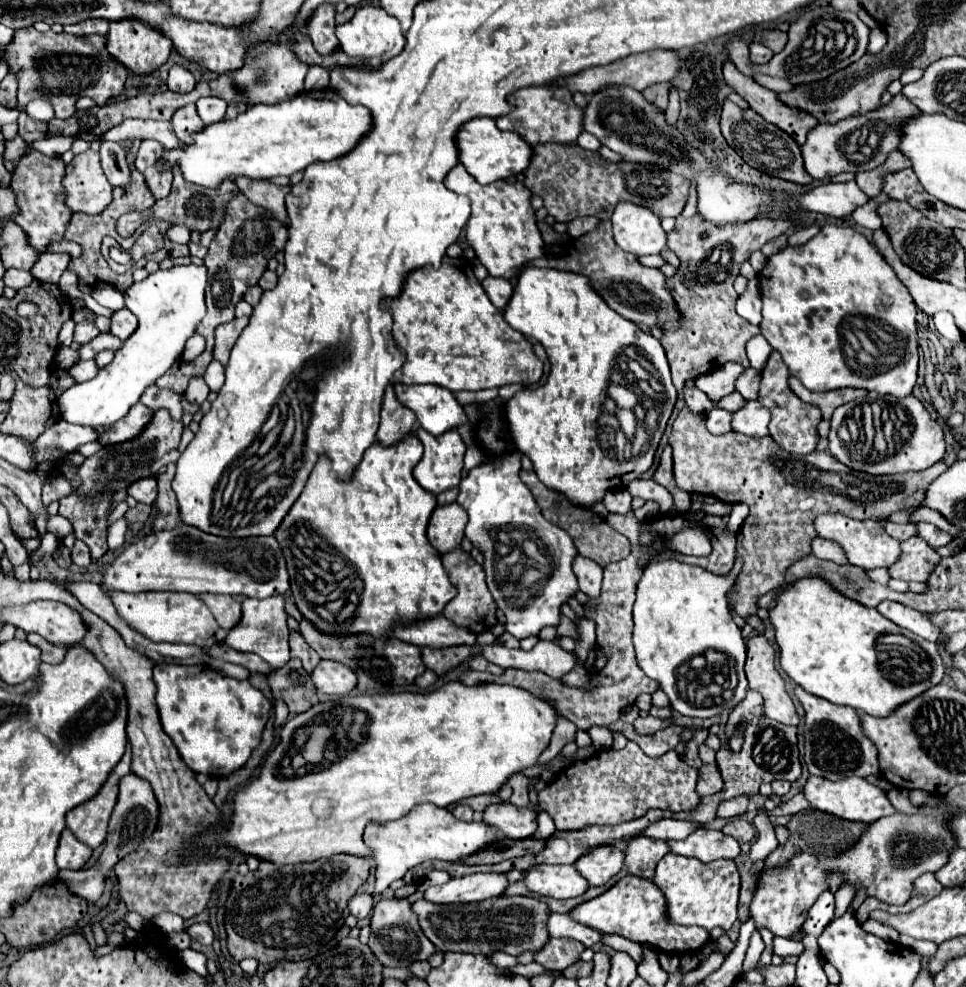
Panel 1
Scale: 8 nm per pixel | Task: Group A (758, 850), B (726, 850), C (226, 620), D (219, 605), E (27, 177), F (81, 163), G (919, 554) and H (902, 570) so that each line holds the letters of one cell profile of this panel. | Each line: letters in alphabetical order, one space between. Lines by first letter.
A
B
C D
E
F
G H

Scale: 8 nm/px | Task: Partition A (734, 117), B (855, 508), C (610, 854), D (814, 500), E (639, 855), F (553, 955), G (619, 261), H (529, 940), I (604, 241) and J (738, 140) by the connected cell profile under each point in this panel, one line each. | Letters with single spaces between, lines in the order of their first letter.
A J
B D
C
E
F
G I
H

